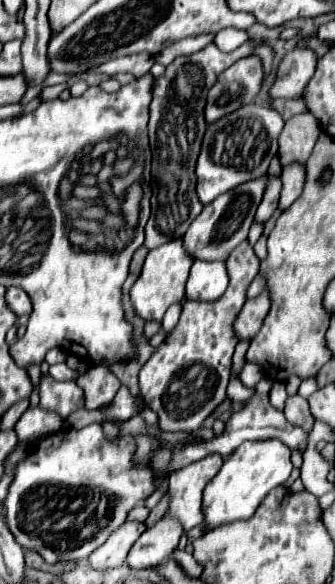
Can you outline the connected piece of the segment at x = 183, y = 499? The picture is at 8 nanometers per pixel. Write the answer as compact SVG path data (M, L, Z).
M220 456L204 458L204 462L196 462L196 466L188 466L180 470L180 474L172 474L170 482L170 514L176 514L186 530L202 524L202 494L207 483L216 476L222 466Z

